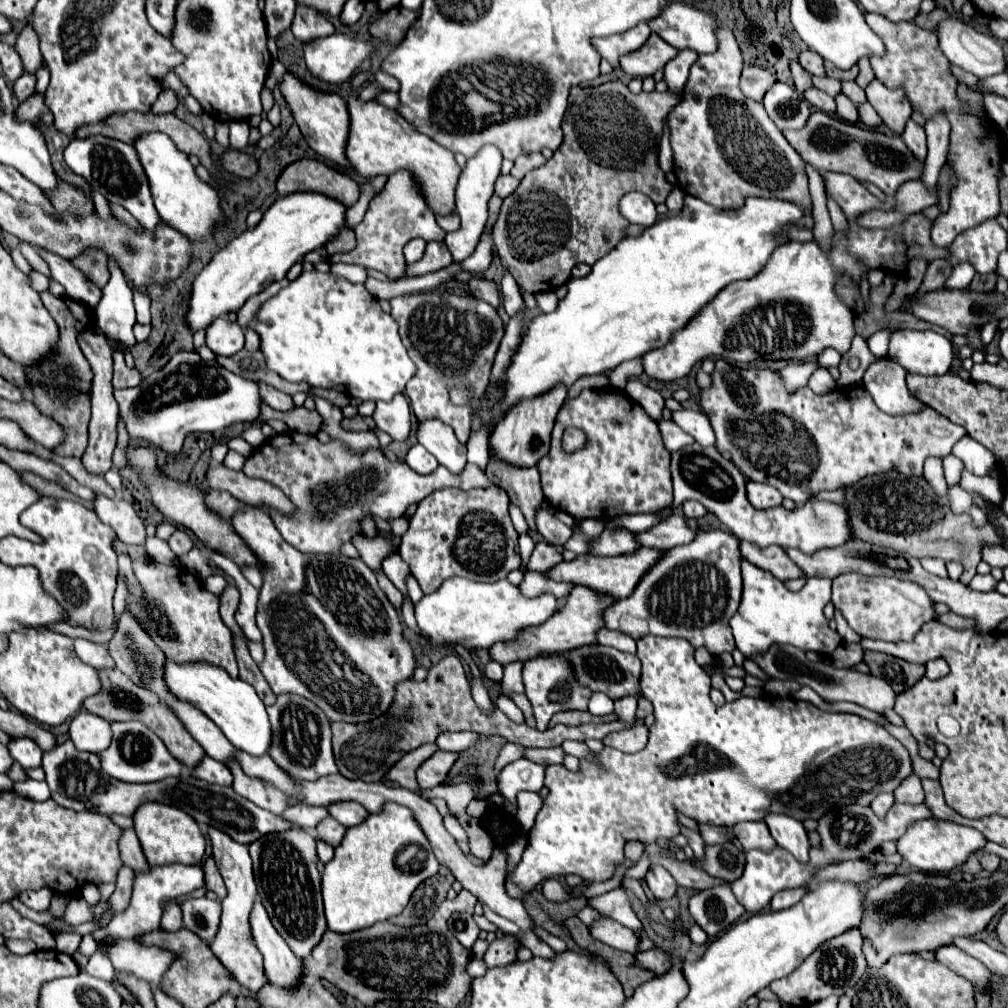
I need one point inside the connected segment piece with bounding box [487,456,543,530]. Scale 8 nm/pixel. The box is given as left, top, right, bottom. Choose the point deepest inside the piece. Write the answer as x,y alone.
522,484

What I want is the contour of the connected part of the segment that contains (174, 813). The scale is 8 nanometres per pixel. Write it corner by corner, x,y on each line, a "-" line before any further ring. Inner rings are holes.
145,802
133,814
133,828
139,836
147,862
153,866
165,866
173,862
199,864
205,854
205,838
199,830
199,824
179,808
157,802

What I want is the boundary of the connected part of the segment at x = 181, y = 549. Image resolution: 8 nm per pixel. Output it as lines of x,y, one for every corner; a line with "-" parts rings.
175,530
173,536
167,540
167,544
177,556
183,556
185,552
189,552
193,548
193,540
183,530

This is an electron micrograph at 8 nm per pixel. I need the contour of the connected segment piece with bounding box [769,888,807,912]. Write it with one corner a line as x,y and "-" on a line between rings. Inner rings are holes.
805,888
783,890
783,892
779,892
779,894
775,894
775,896
773,896
773,900
771,900
769,908
771,908
773,912
777,912
777,910
785,910
785,908
791,908
791,906
795,906
795,904
805,896
805,894
807,894
807,890
805,890

